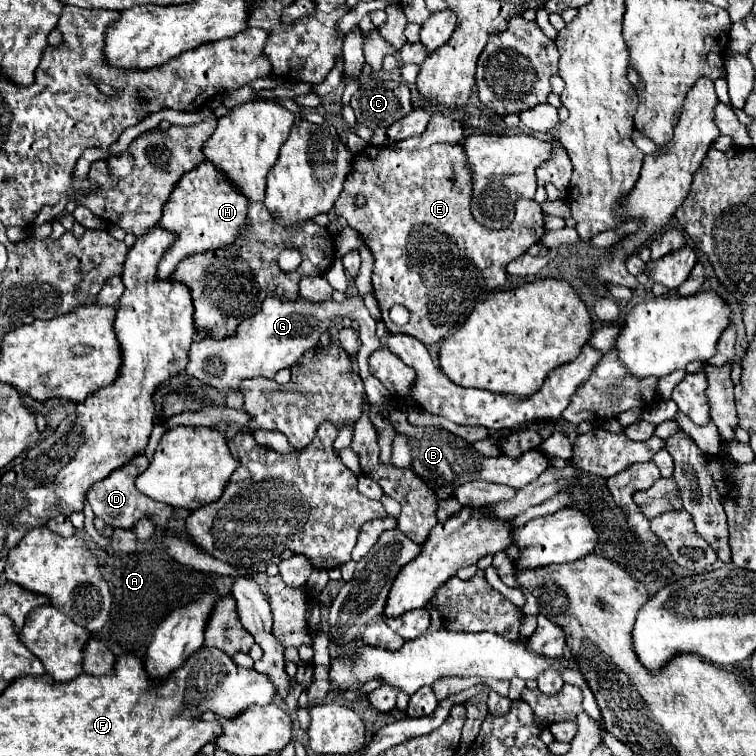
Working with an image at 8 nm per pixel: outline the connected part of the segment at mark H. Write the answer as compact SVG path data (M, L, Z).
M204 161L202 165L192 169L192 173L186 173L180 179L180 185L176 185L172 197L168 199L168 205L164 207L164 215L158 225L178 235L158 267L158 277L164 279L174 273L176 265L184 257L192 253L204 253L224 245L232 245L240 237L240 233L244 233L250 225L248 197L244 197L244 193L228 177L224 177L220 169Z

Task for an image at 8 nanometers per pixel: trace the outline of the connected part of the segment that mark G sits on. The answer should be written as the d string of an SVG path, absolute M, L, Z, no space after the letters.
M266 297L262 301L262 309L250 317L244 319L238 327L236 335L224 337L224 339L202 339L194 341L190 349L190 363L186 367L186 373L190 377L196 377L204 383L212 383L216 389L228 391L240 387L240 381L248 377L268 377L274 379L274 375L284 369L292 367L308 349L314 349L320 341L320 335L326 333L332 327L332 321L336 317L348 317L358 323L360 327L361 347L357 354L358 373L363 381L367 398L372 405L384 405L390 399L386 388L369 371L368 355L377 349L376 346L376 321L370 317L368 309L364 307L360 297L348 297L344 301L326 299L320 303L296 299L286 301L278 297Z

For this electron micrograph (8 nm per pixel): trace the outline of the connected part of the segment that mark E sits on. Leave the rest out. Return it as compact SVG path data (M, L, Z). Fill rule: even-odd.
M438 143L438 145L432 145L430 149L412 149L412 151L406 151L406 149L394 149L394 147L388 147L388 145L368 145L364 149L360 149L356 155L354 155L354 161L352 161L352 171L348 175L348 181L344 181L344 189L340 193L340 197L336 199L336 205L334 205L334 213L338 217L344 217L348 221L348 225L352 229L356 229L360 235L362 235L362 241L370 247L376 263L374 263L374 273L372 273L372 285L374 285L374 297L378 301L378 307L382 311L382 321L386 323L386 329L390 333L406 333L406 335L412 335L416 337L418 341L422 341L424 345L436 345L438 341L442 341L444 337L448 337L450 333L454 333L464 321L466 317L472 313L474 305L470 305L474 299L478 299L482 293L494 293L498 289L502 289L502 285L506 283L508 275L506 275L506 265L524 255L534 243L538 243L544 235L544 217L542 217L542 209L540 205L534 201L534 199L518 199L515 203L515 216L514 221L504 229L504 231L492 231L492 229L486 229L484 225L480 225L474 217L472 217L471 201L472 201L472 173L466 165L466 159L464 159L464 149L462 145L456 143ZM358 193L364 193L366 195L366 205L364 207L356 207L354 205L354 199ZM392 305L404 305L408 311L410 311L410 321L408 325L404 327L398 327L390 321L388 317L388 311Z

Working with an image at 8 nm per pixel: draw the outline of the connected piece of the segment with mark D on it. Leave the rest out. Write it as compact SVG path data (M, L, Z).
M140 455L136 457L136 461L132 461L132 465L126 465L124 469L118 469L114 473L110 473L104 481L96 483L90 491L88 491L88 503L92 505L94 509L94 515L100 517L106 525L110 527L120 527L120 529L132 529L132 525L138 521L138 519L150 519L154 525L164 525L170 517L172 517L172 507L166 505L166 503L160 503L160 501L154 501L146 495L142 495L136 485L134 485L134 479L148 467L148 459L146 455Z

